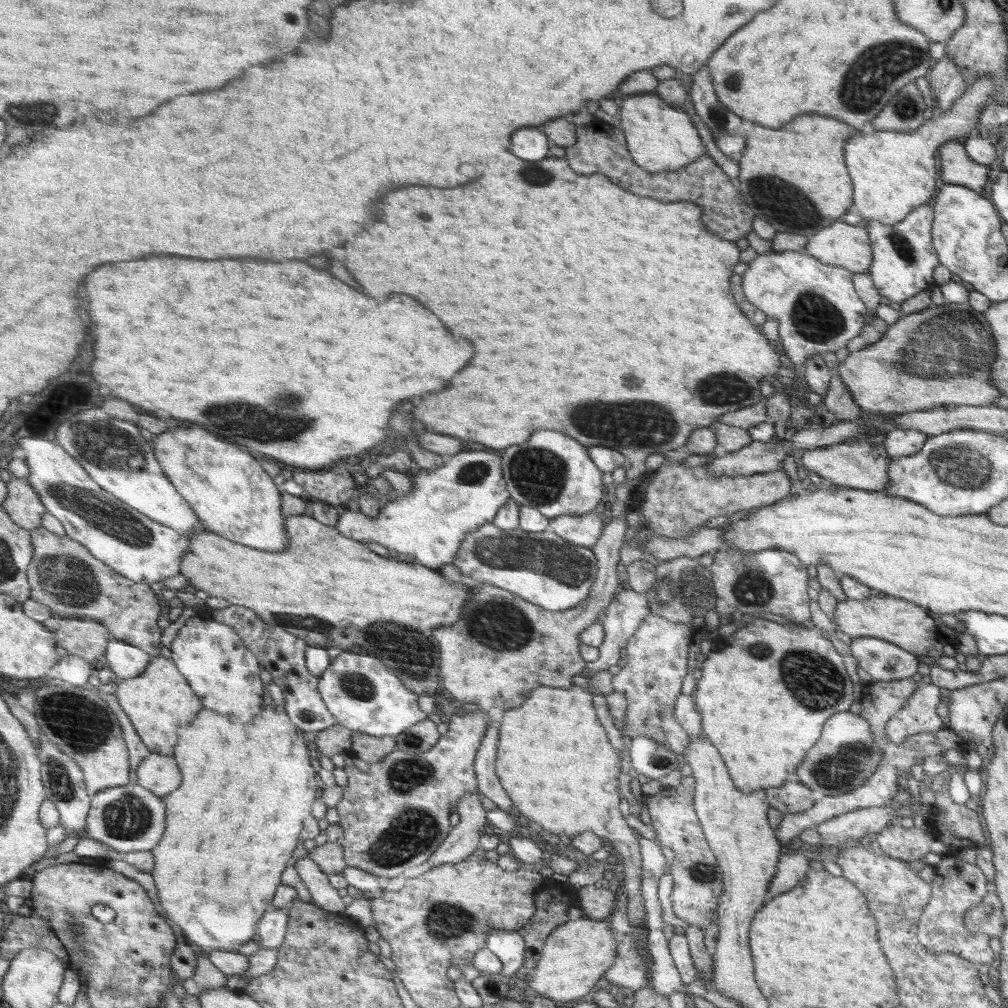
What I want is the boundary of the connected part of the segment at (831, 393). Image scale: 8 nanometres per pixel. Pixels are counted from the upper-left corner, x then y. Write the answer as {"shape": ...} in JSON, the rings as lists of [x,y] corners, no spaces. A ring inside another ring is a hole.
{"shape":[[[838,373],[831,374],[829,390],[823,402],[828,411],[836,415],[836,422],[858,420],[864,416]]]}

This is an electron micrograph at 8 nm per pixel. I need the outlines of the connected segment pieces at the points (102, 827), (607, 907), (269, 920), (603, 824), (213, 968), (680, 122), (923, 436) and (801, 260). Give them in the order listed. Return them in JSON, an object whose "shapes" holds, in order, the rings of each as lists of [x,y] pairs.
{"shapes":[[[[137,784],[112,787],[93,796],[93,809],[89,814],[89,826],[85,835],[99,840],[116,851],[129,853],[154,850],[165,837],[169,824],[165,797]]],[[[584,886],[577,890],[582,916],[594,921],[602,921],[614,910],[615,894],[596,886]]],[[[290,904],[284,908],[272,908],[262,917],[258,925],[261,950],[274,948],[277,950],[284,944],[285,935],[288,933]]],[[[579,685],[570,688],[534,689],[533,696],[526,702],[526,706],[507,710],[503,714],[499,724],[496,776],[500,778],[500,784],[512,798],[514,806],[526,816],[522,816],[522,820],[533,829],[548,830],[557,835],[565,834],[571,838],[590,831],[606,840],[611,851],[624,863],[623,890],[629,894],[629,918],[634,926],[638,927],[638,934],[646,936],[645,909],[640,891],[640,846],[636,842],[634,832],[628,828],[624,816],[618,810],[618,758],[616,750],[608,742],[609,736],[606,736],[605,728],[600,726],[596,718],[597,712],[594,712],[594,707],[588,688],[584,690]]],[[[204,953],[197,956],[198,965],[194,975],[184,980],[184,986],[189,993],[198,997],[202,996],[208,990],[220,990],[228,988],[228,974],[220,970]]],[[[649,93],[629,95],[620,106],[620,129],[628,140],[629,153],[639,167],[649,172],[680,170],[706,155],[702,138],[682,108],[670,106],[663,98]]],[[[895,429],[886,435],[881,444],[893,458],[908,457],[920,452],[930,435],[918,430]]],[[[770,251],[758,254],[742,274],[746,299],[768,318],[778,321],[779,342],[796,367],[818,354],[846,347],[866,324],[868,308],[858,296],[852,276],[846,267],[829,265],[800,251]]]]}

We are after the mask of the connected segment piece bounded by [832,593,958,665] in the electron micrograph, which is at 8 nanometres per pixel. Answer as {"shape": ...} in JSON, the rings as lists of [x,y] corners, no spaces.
{"shape":[[[880,593],[864,600],[847,598],[844,602],[837,602],[832,622],[835,623],[835,630],[846,640],[863,636],[882,638],[917,657],[928,656],[932,665],[937,665],[936,661],[944,656],[946,644],[958,647],[958,632],[947,626],[940,615],[941,613],[929,611],[915,602]]]}

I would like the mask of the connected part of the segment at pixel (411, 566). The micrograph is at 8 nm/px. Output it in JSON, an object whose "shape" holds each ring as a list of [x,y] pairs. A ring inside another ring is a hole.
{"shape":[[[310,513],[285,516],[285,530],[288,532],[290,546],[282,552],[248,548],[214,532],[190,535],[192,546],[189,554],[182,560],[181,573],[192,579],[190,586],[193,586],[193,590],[203,590],[212,597],[226,598],[232,604],[252,609],[263,621],[282,625],[286,632],[303,639],[307,646],[324,649],[333,646],[333,638],[331,632],[328,632],[329,627],[315,627],[320,624],[320,620],[334,626],[354,624],[362,628],[374,622],[380,622],[379,628],[382,628],[382,624],[402,624],[414,628],[416,624],[416,632],[424,632],[424,636],[430,636],[434,628],[452,626],[460,618],[462,606],[472,597],[470,590],[478,585],[468,579],[462,583],[450,583],[438,570],[433,571],[416,562],[408,563],[378,555],[362,545],[361,541],[347,538],[334,527],[317,521]]]}

